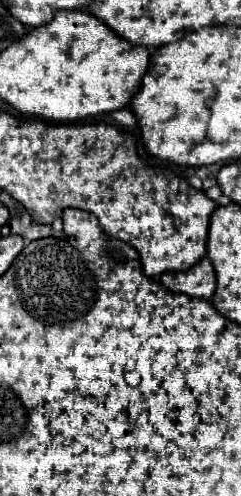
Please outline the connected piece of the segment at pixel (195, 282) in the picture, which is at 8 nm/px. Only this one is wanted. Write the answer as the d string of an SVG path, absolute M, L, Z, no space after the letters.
M207 257L187 271L165 271L159 279L169 291L185 293L199 299L211 299L215 291L215 271Z

